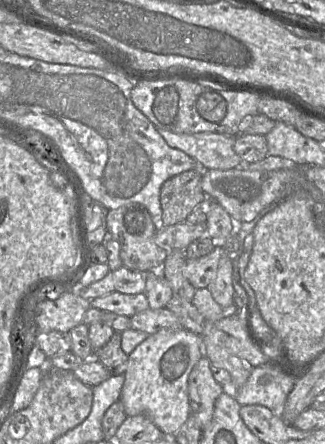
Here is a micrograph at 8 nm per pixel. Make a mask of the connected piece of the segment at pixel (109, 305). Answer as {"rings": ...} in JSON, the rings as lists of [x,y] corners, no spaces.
{"rings":[[[112,292],[89,301],[92,308],[110,311],[129,318],[149,308],[145,293],[123,294]]]}

